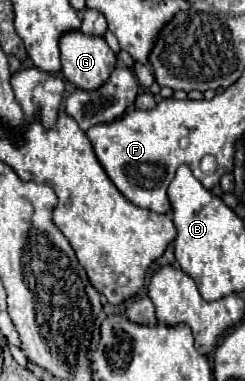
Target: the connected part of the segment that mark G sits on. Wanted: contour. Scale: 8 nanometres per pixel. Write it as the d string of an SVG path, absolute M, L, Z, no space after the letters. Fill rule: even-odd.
M71 31L61 37L61 65L69 83L83 91L99 89L115 69L115 53L103 37Z

